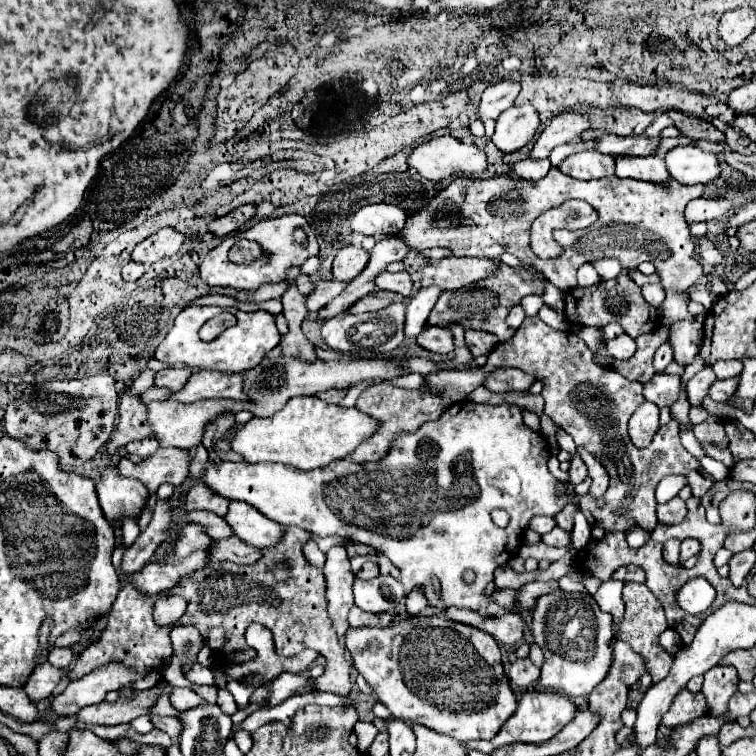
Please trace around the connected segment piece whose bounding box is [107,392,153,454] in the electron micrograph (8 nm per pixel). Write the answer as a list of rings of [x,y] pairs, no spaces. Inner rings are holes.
[[[125,392],[119,404],[119,424],[111,442],[107,444],[107,454],[115,454],[117,448],[125,446],[127,442],[151,436],[153,432],[151,424],[147,424],[147,406],[139,400],[139,396],[131,396]]]

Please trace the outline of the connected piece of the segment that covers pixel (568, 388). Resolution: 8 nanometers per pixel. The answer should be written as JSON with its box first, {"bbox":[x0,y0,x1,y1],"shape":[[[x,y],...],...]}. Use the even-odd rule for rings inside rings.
{"bbox":[427,316,715,530],"shape":[[[527,316],[523,320],[523,324],[519,326],[519,330],[515,332],[515,336],[511,340],[501,342],[491,354],[489,354],[489,362],[483,368],[473,368],[473,370],[439,370],[435,374],[427,376],[427,384],[431,386],[431,390],[443,398],[449,398],[451,402],[459,402],[465,400],[469,396],[471,390],[475,390],[477,386],[485,384],[485,376],[489,376],[495,368],[519,368],[527,374],[533,374],[535,378],[539,378],[543,382],[543,398],[545,398],[545,406],[553,406],[553,414],[547,414],[557,426],[561,426],[567,434],[573,436],[577,446],[583,446],[587,452],[591,452],[607,470],[609,474],[609,488],[605,492],[605,496],[599,502],[579,502],[581,512],[585,514],[587,522],[591,526],[601,526],[605,530],[631,530],[633,526],[645,528],[645,530],[653,530],[657,526],[657,516],[655,516],[655,488],[661,482],[661,478],[665,478],[667,474],[681,474],[687,478],[687,484],[691,486],[691,494],[701,498],[703,492],[707,492],[711,488],[711,484],[715,484],[715,480],[701,470],[701,464],[695,456],[691,456],[679,440],[679,424],[671,419],[665,426],[661,426],[657,430],[657,438],[653,438],[653,442],[647,448],[635,448],[627,436],[627,422],[633,414],[633,398],[641,398],[643,400],[643,386],[639,382],[631,382],[625,376],[621,376],[619,372],[615,372],[613,368],[605,370],[601,366],[597,366],[591,358],[589,348],[585,346],[585,342],[575,336],[573,332],[557,332],[553,328],[549,328],[547,324],[541,322],[539,316]],[[623,508],[623,514],[619,516],[617,510]]]}

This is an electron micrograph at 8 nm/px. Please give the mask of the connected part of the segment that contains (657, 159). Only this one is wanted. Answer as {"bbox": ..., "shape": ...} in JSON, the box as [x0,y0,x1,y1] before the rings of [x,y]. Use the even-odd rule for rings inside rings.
{"bbox":[615,156,671,184],"shape":[[[617,156],[615,164],[615,174],[619,178],[635,178],[651,184],[671,182],[663,156]]]}

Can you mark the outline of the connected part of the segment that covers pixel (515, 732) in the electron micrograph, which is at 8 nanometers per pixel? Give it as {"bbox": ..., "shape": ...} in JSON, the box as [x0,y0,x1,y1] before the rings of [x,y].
{"bbox":[467,692,577,754],"shape":[[[527,692],[523,694],[523,698],[519,700],[519,708],[517,712],[505,722],[505,726],[501,728],[501,732],[493,738],[493,740],[481,740],[481,742],[467,742],[467,750],[481,750],[485,754],[491,754],[491,750],[503,746],[503,744],[513,744],[513,742],[547,742],[551,736],[555,736],[557,732],[561,732],[569,720],[575,716],[577,706],[573,704],[573,700],[569,700],[563,694],[557,692]]]}

